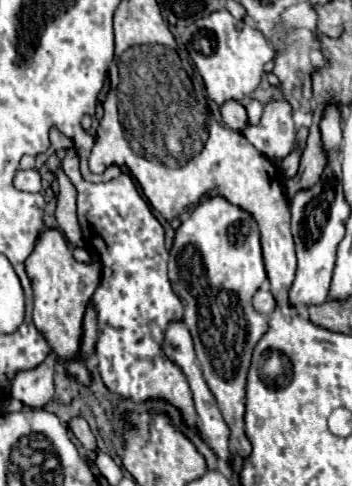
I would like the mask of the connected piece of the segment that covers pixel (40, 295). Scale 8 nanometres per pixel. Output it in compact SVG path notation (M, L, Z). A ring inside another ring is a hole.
M45 230L37 238L35 250L25 262L27 274L33 284L33 322L37 330L45 336L51 350L61 360L77 360L81 356L81 340L83 340L83 316L89 306L93 292L101 280L101 264L93 254L89 264L81 264L73 258L73 252L59 230Z

